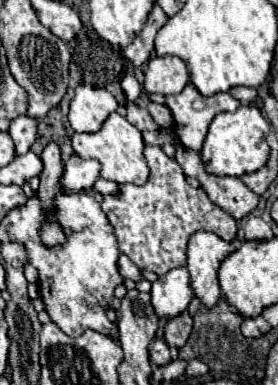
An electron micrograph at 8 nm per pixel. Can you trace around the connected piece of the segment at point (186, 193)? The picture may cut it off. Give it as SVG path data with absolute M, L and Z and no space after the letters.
M147 144L143 154L151 170L149 180L141 186L119 184L119 192L103 196L101 202L101 208L115 230L119 250L125 256L129 256L139 268L163 276L177 266L185 266L187 240L199 230L213 232L225 242L235 240L235 220L227 212L217 212L217 206L205 196L205 192L201 192L201 188L189 186L181 166L165 156L161 146Z

